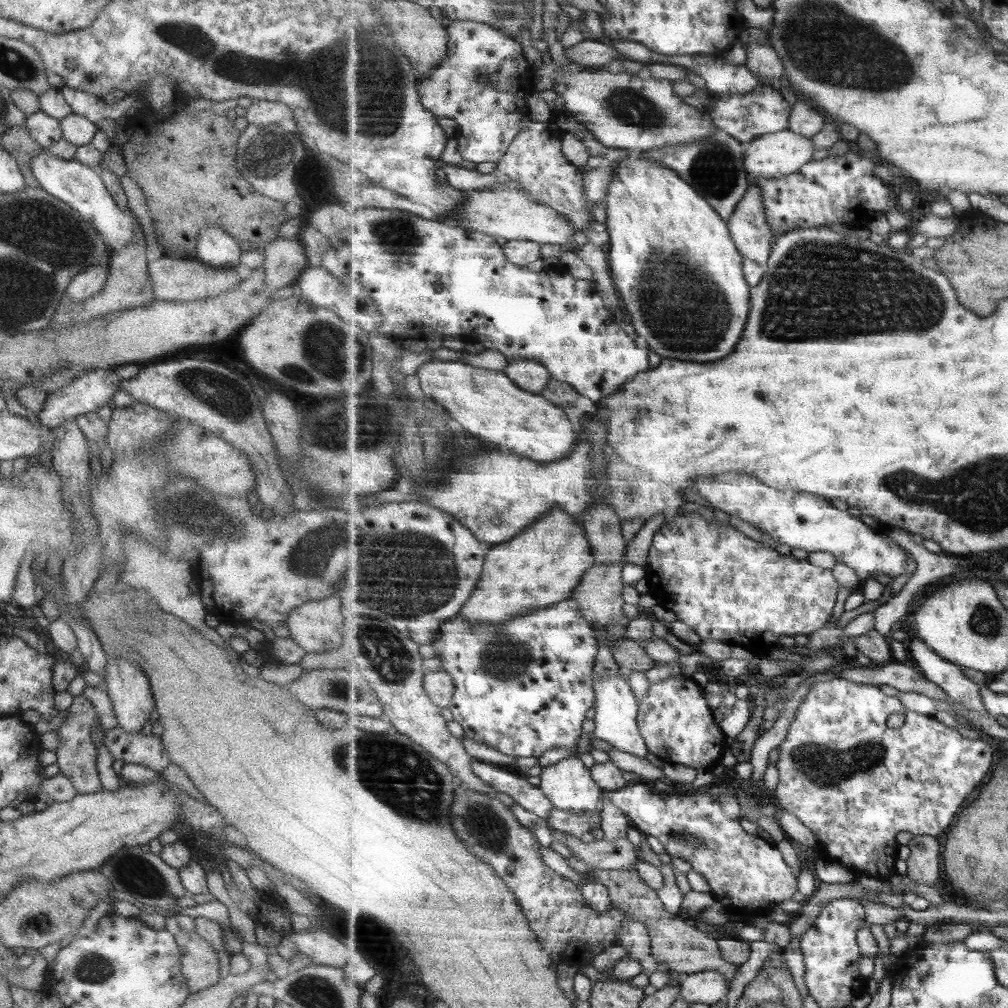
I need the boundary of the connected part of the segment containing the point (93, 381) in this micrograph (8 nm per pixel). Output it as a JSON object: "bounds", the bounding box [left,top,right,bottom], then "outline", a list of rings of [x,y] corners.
{"bounds":[37,369,122,429],"outline":[[[88,369],[82,377],[75,378],[70,384],[47,393],[44,408],[37,412],[37,416],[42,425],[53,429],[67,420],[75,420],[79,414],[97,412],[103,406],[111,405],[112,394],[120,390],[121,380],[122,377],[115,370]]]}

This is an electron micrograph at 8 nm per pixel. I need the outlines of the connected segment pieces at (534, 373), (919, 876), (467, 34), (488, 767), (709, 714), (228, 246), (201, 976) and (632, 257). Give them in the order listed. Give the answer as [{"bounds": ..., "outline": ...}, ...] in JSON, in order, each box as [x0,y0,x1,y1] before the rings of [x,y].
[{"bounds":[506,360,553,394],"outline":[[[512,360],[506,372],[520,388],[534,394],[543,394],[553,379],[551,370],[535,360]]]},{"bounds":[908,835,942,886],"outline":[[[915,835],[912,844],[908,846],[910,857],[908,860],[908,878],[916,880],[918,884],[936,886],[942,878],[942,844],[935,836]]]},{"bounds":[420,20,530,164],"outline":[[[472,20],[455,21],[448,26],[451,40],[448,58],[440,68],[427,78],[420,78],[420,92],[423,103],[437,117],[453,118],[458,126],[459,152],[465,160],[484,164],[484,162],[499,163],[510,150],[516,137],[523,131],[522,122],[526,112],[520,110],[516,96],[526,92],[524,80],[530,82],[530,60],[522,48],[519,39],[506,36],[501,30],[488,23]]]},{"bounds":[474,761,555,820],"outline":[[[474,761],[475,773],[493,787],[498,795],[508,794],[530,812],[549,820],[549,814],[555,807],[552,800],[540,790],[538,785],[531,784],[523,772],[502,770],[496,765]]]},{"bounds":[639,677,730,769],"outline":[[[674,677],[651,685],[648,696],[640,702],[639,713],[639,726],[647,740],[649,752],[663,762],[685,764],[695,769],[713,769],[714,765],[721,763],[724,752],[730,746],[705,693],[692,678]]]},{"bounds":[195,226,243,268],"outline":[[[210,226],[200,232],[195,250],[196,259],[212,268],[238,267],[243,253],[239,243],[217,226]]]},{"bounds":[175,930,219,993],"outline":[[[180,930],[175,940],[181,950],[181,973],[187,982],[189,991],[195,993],[216,984],[219,981],[219,965],[217,953],[213,946],[208,941],[198,937],[195,931]]]},{"bounds":[607,153,752,363],"outline":[[[631,153],[630,157],[619,162],[614,173],[614,181],[607,198],[607,225],[611,234],[611,245],[609,250],[609,261],[613,270],[613,277],[616,281],[621,296],[624,300],[624,307],[628,312],[630,320],[636,326],[639,335],[645,338],[649,346],[659,355],[666,358],[675,358],[678,360],[706,363],[722,360],[726,356],[730,356],[740,340],[744,338],[748,320],[750,320],[750,312],[752,312],[752,286],[746,280],[744,274],[745,260],[747,259],[743,252],[740,252],[739,246],[736,245],[735,238],[731,232],[731,225],[724,217],[708,203],[692,184],[680,177],[676,171],[664,166],[661,162],[654,162],[649,158],[641,158],[637,153]]]}]

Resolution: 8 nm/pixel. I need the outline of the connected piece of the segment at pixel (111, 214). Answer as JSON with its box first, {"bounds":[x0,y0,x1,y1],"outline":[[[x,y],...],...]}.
{"bounds":[31,150,144,247],"outline":[[[48,150],[33,156],[31,166],[32,174],[36,177],[36,181],[40,183],[40,187],[48,194],[60,198],[68,206],[72,206],[74,210],[78,210],[82,214],[82,218],[88,220],[102,234],[104,242],[108,242],[108,245],[115,247],[121,244],[121,247],[122,245],[127,247],[128,244],[133,243],[137,231],[144,235],[144,228],[138,228],[138,223],[132,217],[132,210],[128,208],[126,211],[122,211],[114,203],[114,197],[106,189],[96,168],[82,164],[75,158],[72,160],[61,159]]]}

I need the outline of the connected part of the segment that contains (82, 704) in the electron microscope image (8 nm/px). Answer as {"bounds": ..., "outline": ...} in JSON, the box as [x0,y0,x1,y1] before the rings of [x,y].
{"bounds":[56,695,103,794],"outline":[[[84,695],[74,696],[74,701],[67,708],[68,718],[62,722],[62,726],[58,728],[58,737],[60,742],[57,744],[56,762],[59,764],[59,770],[65,774],[76,788],[77,794],[94,794],[103,790],[103,786],[98,777],[96,769],[96,758],[98,758],[98,750],[91,741],[92,727],[98,725],[99,716],[94,709],[92,702]]]}

